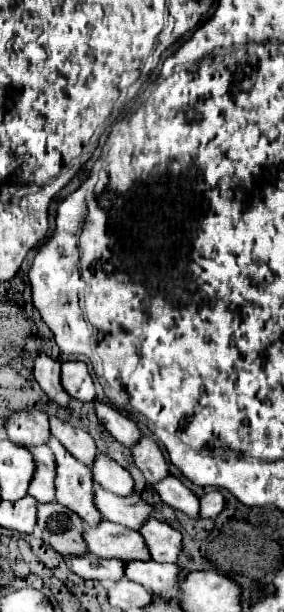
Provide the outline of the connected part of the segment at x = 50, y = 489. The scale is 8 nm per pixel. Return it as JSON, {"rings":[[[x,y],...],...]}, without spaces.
{"rings":[[[30,447],[34,451],[34,457],[38,461],[38,473],[34,475],[34,481],[30,483],[28,493],[34,495],[40,503],[54,503],[56,501],[56,459],[54,453],[46,447]]]}

